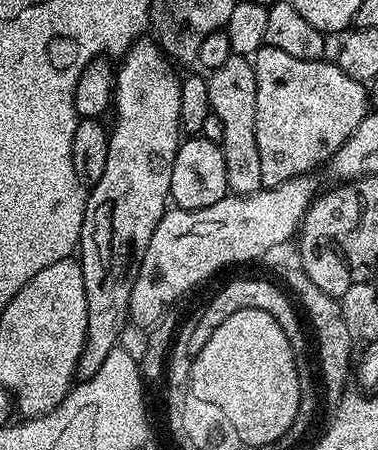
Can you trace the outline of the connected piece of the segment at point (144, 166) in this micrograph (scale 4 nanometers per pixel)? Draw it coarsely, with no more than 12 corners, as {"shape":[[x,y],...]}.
{"shape":[[150,37],[114,77],[80,240],[96,377],[171,202],[182,79]]}

